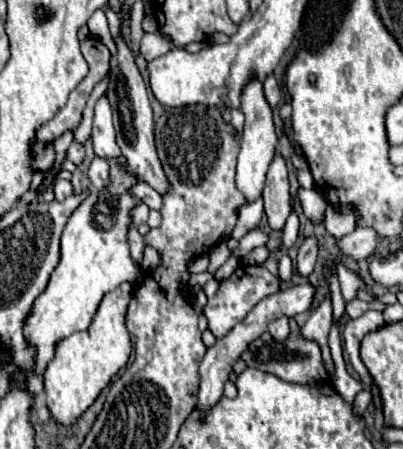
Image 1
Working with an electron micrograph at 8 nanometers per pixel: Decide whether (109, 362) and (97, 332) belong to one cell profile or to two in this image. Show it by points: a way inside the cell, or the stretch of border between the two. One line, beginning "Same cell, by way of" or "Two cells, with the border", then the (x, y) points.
Same cell, by way of (106, 347)

